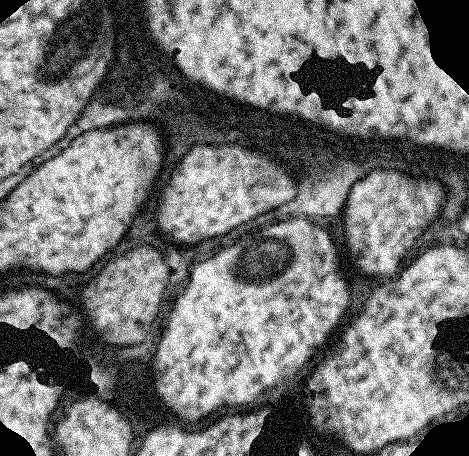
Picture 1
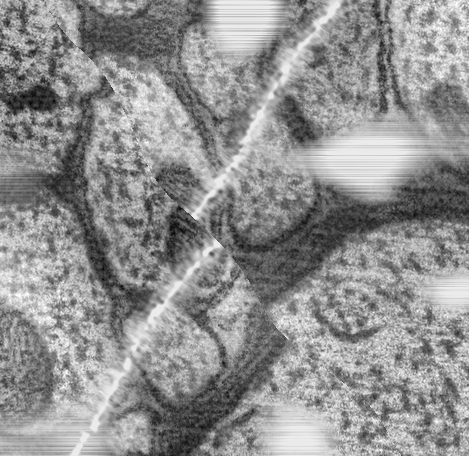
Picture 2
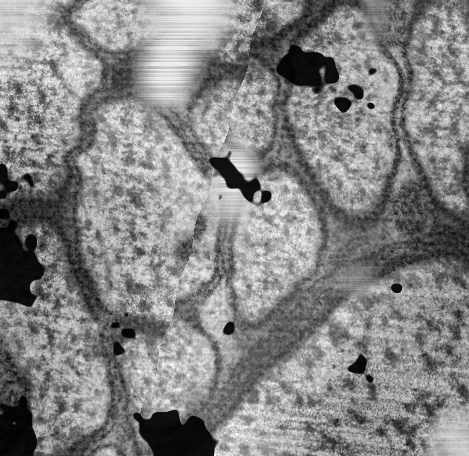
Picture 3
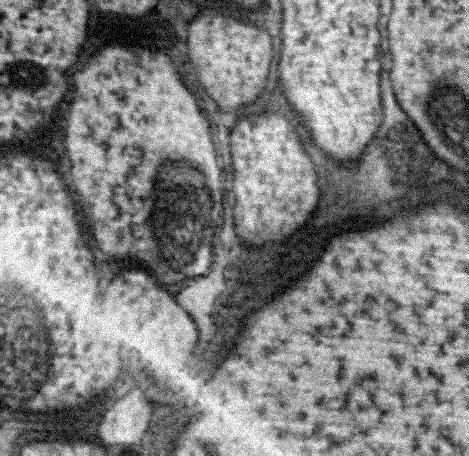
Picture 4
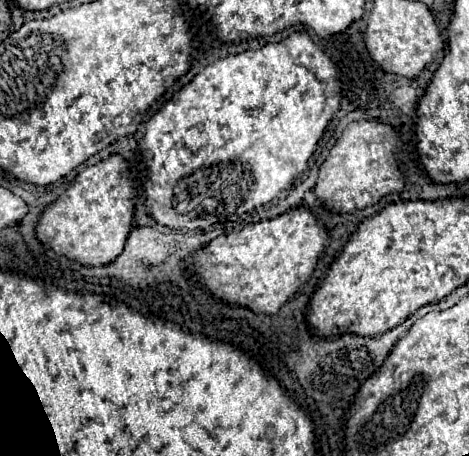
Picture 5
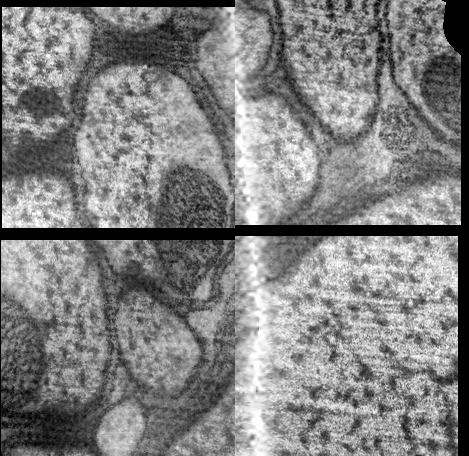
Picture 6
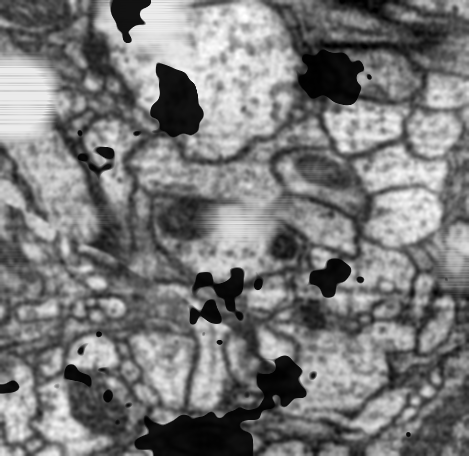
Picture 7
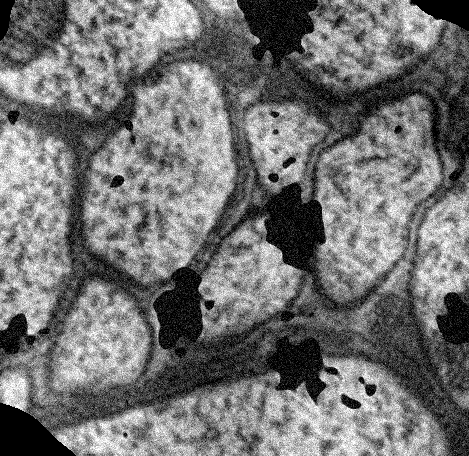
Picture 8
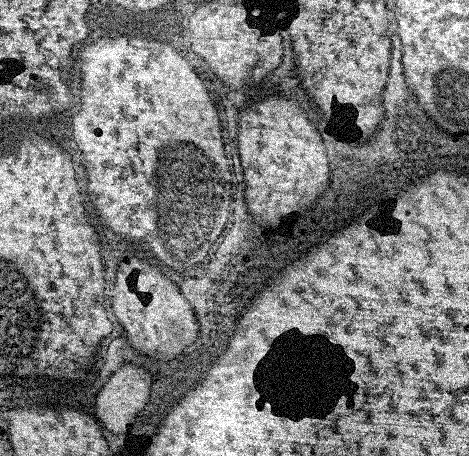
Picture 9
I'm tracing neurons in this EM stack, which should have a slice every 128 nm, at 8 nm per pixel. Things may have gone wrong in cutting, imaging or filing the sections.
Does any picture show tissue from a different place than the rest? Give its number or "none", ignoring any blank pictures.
7

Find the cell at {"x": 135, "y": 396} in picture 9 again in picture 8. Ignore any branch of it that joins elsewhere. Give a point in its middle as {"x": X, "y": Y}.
{"x": 13, "y": 390}

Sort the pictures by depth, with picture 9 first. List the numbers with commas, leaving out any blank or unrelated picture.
9, 6, 4, 2, 5, 1, 3, 8

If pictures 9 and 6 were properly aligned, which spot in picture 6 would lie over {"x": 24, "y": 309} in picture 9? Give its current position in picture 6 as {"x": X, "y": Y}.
{"x": 25, "y": 331}

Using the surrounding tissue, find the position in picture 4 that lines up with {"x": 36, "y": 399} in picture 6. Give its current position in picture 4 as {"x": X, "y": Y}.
{"x": 43, "y": 383}

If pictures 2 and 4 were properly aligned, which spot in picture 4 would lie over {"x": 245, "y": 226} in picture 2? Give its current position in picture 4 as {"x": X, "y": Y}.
{"x": 245, "y": 240}

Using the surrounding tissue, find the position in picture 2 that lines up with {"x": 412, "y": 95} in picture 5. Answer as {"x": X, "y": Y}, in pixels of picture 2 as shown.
{"x": 174, "y": 2}

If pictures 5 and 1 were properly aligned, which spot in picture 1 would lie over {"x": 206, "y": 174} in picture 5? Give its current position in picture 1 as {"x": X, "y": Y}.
{"x": 268, "y": 278}

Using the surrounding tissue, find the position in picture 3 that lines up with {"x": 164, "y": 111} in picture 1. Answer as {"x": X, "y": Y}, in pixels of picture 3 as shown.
{"x": 374, "y": 216}

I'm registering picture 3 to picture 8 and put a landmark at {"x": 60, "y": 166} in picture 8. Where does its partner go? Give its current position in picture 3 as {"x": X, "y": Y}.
{"x": 48, "y": 264}

